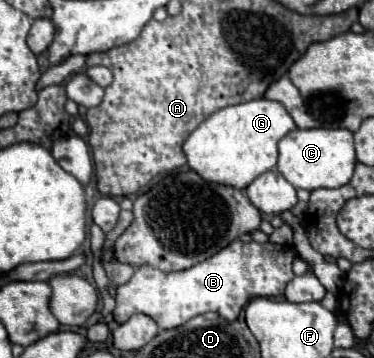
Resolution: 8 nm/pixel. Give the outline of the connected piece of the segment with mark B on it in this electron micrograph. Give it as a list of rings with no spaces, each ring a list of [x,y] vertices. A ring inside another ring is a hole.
[[[233,241],[229,243],[225,249],[221,249],[221,253],[215,253],[213,257],[209,257],[209,261],[203,261],[201,265],[193,265],[193,269],[185,269],[185,271],[177,271],[177,273],[165,273],[153,267],[137,267],[135,275],[131,277],[129,283],[121,285],[117,289],[115,295],[115,319],[119,323],[125,323],[133,313],[143,313],[151,319],[155,319],[155,323],[159,325],[159,329],[173,329],[183,325],[185,321],[193,319],[199,313],[207,313],[207,311],[215,311],[219,313],[223,319],[237,319],[241,309],[255,297],[281,297],[285,291],[285,285],[295,277],[293,275],[293,261],[297,259],[297,251],[293,247],[281,247],[275,243],[257,243],[257,241]]]

